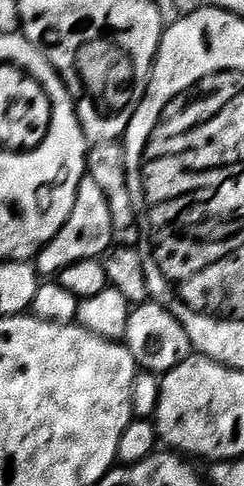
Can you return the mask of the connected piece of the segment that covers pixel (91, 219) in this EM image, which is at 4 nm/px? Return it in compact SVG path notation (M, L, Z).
M86 175L79 183L75 207L71 207L71 219L63 223L59 235L55 235L51 243L44 245L35 258L38 274L45 279L56 278L57 274L71 267L71 263L83 263L83 259L96 261L104 258L114 244L111 210L107 207L107 198L95 183L95 179Z

